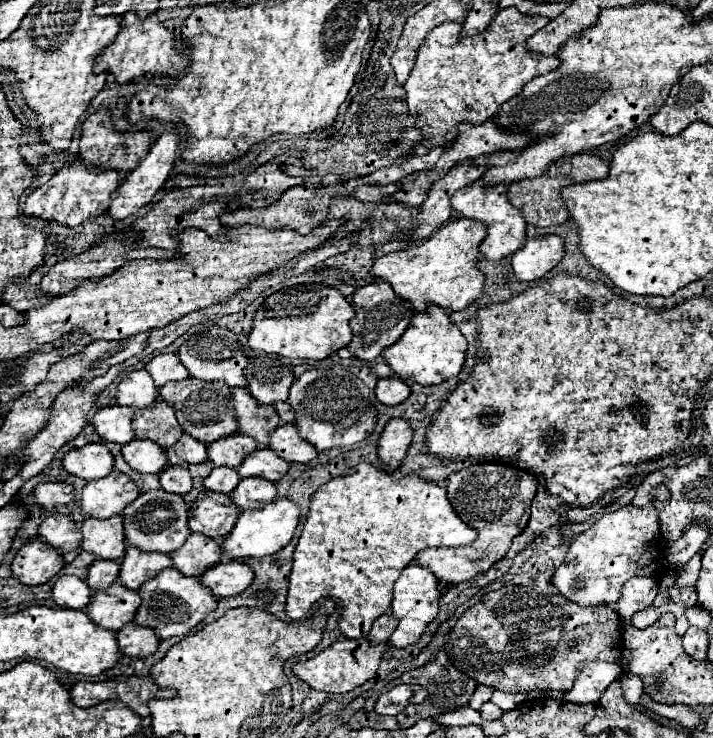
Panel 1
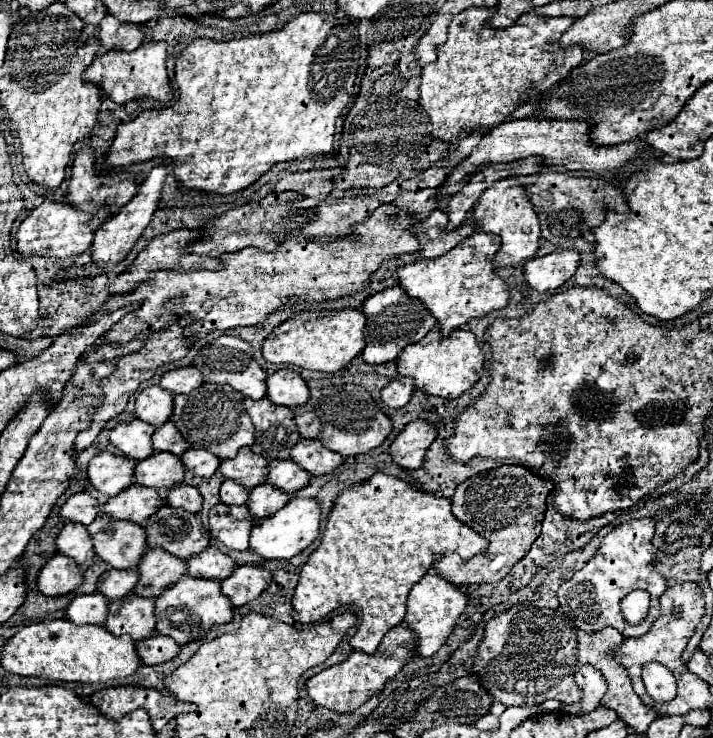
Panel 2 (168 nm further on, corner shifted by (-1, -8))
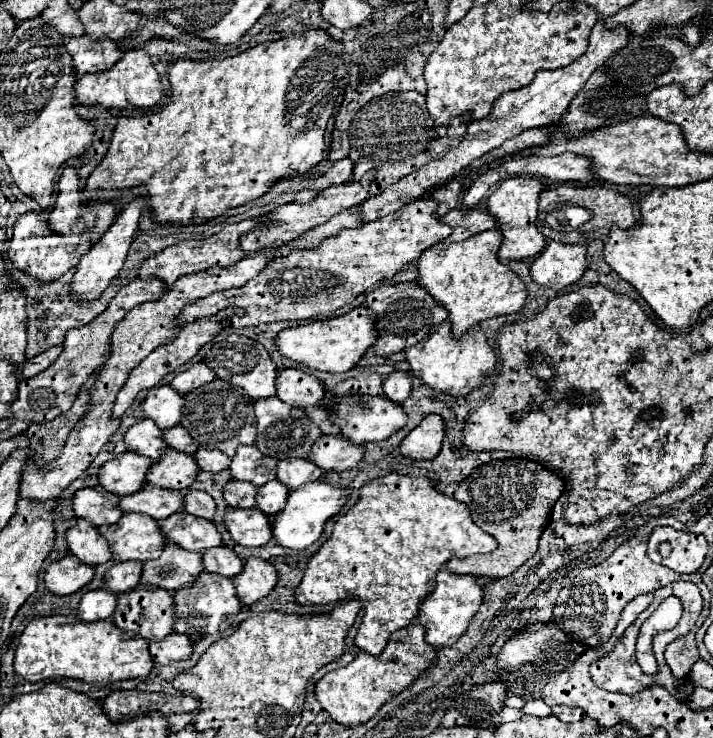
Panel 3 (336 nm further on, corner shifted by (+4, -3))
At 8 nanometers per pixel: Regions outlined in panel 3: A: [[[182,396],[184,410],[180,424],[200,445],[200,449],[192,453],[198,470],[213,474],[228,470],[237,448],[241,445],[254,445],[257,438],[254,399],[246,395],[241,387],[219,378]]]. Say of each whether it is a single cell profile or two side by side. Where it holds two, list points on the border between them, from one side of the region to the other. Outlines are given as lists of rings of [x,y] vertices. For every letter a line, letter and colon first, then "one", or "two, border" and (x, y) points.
A: two, border (200, 447), (220, 450), (231, 458)

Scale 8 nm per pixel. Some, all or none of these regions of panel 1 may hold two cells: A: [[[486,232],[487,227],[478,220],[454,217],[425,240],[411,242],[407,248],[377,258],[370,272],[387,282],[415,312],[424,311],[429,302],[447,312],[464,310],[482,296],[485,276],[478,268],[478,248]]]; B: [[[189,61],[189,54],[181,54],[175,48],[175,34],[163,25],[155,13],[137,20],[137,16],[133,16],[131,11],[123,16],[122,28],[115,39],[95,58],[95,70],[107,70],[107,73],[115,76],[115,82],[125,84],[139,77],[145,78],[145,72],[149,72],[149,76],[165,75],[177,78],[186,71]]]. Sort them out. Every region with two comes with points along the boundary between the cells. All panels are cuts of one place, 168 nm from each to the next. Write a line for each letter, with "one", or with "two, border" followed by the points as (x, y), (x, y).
A: one
B: one

